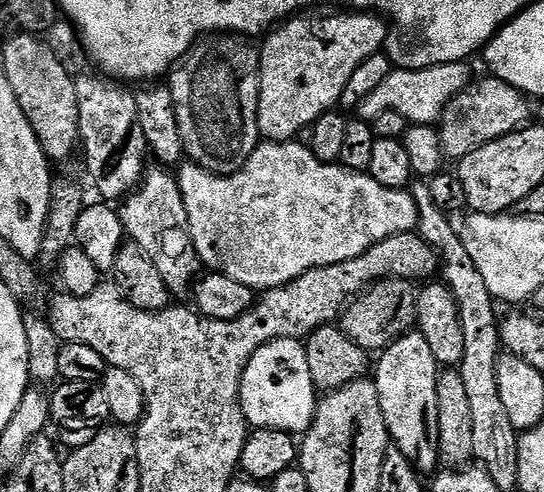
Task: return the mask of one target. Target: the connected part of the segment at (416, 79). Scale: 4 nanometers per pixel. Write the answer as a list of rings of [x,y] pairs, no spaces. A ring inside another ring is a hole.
[[[456,61],[426,69],[394,68],[393,72],[387,75],[387,79],[383,79],[380,87],[375,87],[375,91],[371,91],[361,100],[360,120],[371,123],[379,119],[383,111],[399,111],[399,115],[403,115],[403,119],[407,119],[410,126],[436,126],[441,120],[441,113],[446,105],[449,105],[451,99],[455,99],[455,95],[459,95],[471,84],[469,67],[466,62]]]

